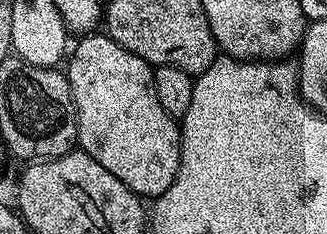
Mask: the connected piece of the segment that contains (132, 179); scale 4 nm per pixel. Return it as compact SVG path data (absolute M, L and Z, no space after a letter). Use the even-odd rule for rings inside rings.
M108 34L97 35L82 35L67 60L69 89L77 108L77 144L138 196L164 196L181 161L178 121L159 106L150 64L123 50Z

